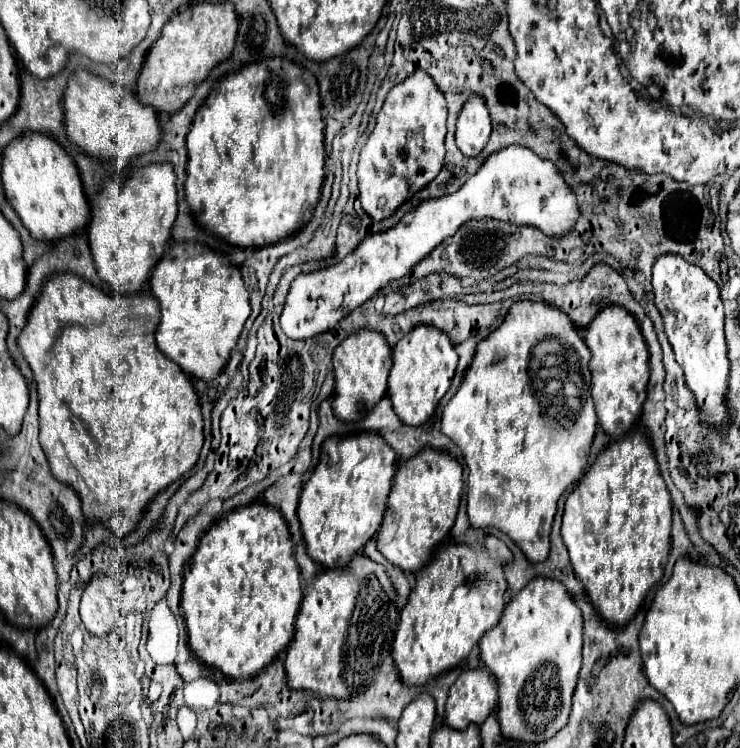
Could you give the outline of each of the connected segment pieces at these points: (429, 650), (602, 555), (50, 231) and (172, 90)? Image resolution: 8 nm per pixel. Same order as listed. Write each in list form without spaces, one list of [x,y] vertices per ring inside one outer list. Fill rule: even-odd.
[[[494,536],[488,538],[484,550],[472,550],[462,544],[446,544],[440,546],[434,554],[434,560],[416,574],[416,588],[412,590],[408,604],[400,612],[400,624],[396,630],[396,638],[392,644],[392,658],[400,672],[402,684],[406,686],[422,686],[426,680],[452,670],[462,660],[468,658],[470,650],[478,644],[478,640],[494,628],[504,610],[504,594],[506,594],[506,578],[504,578],[504,564],[512,560],[510,550],[502,540]]]
[[[630,432],[626,438],[620,438],[616,442],[612,442],[610,446],[606,446],[600,456],[596,458],[596,462],[592,464],[592,468],[586,472],[586,476],[582,476],[582,480],[578,482],[578,486],[568,494],[566,498],[566,506],[564,506],[564,516],[562,516],[562,540],[568,548],[568,554],[570,554],[570,562],[572,562],[572,568],[578,576],[578,580],[582,582],[584,586],[584,592],[588,596],[588,600],[594,604],[594,608],[598,610],[598,614],[612,626],[626,626],[634,614],[638,612],[638,608],[642,606],[648,590],[662,578],[664,574],[664,566],[666,566],[666,560],[668,560],[668,554],[670,554],[670,520],[672,520],[672,500],[670,500],[670,492],[658,472],[658,462],[654,460],[654,450],[650,448],[650,442],[646,440],[644,434],[640,432]]]
[[[26,134],[2,154],[4,192],[24,228],[34,240],[52,242],[84,230],[90,222],[90,204],[82,190],[76,162],[46,134]]]
[[[196,2],[184,6],[178,16],[174,16],[174,20],[170,20],[170,24],[162,28],[158,44],[154,44],[154,48],[146,56],[146,64],[142,66],[142,72],[138,76],[138,100],[154,106],[158,112],[178,112],[192,98],[196,86],[206,80],[210,70],[230,58],[236,32],[238,18],[230,2]]]

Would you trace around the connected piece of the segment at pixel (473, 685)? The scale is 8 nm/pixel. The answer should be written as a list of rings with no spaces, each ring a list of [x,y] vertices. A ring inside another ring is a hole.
[[[464,670],[450,686],[446,700],[446,724],[466,730],[468,724],[482,724],[496,710],[498,686],[488,670]]]

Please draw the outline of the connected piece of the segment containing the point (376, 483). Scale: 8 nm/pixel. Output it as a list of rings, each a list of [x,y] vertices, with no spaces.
[[[374,432],[356,436],[332,436],[322,446],[320,464],[304,484],[298,518],[308,556],[324,568],[346,566],[378,532],[386,500],[396,474],[396,452]]]

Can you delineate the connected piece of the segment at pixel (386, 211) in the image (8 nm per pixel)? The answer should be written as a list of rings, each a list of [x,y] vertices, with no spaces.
[[[416,70],[390,90],[358,162],[360,202],[374,222],[390,218],[408,198],[440,174],[446,154],[446,116],[444,94],[424,70]]]

